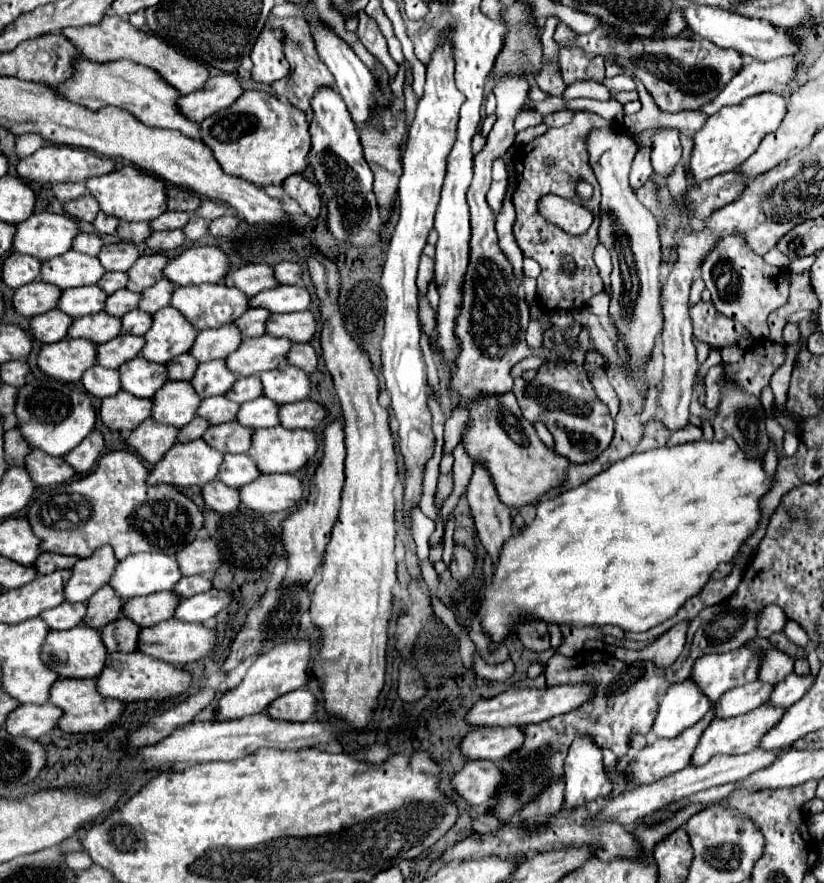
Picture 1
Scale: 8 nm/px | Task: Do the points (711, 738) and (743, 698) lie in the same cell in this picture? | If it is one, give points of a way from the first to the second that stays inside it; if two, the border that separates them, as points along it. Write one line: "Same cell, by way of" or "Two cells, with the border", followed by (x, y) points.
Two cells, with the border (715, 718), (729, 719), (730, 717), (737, 717), (767, 703)

